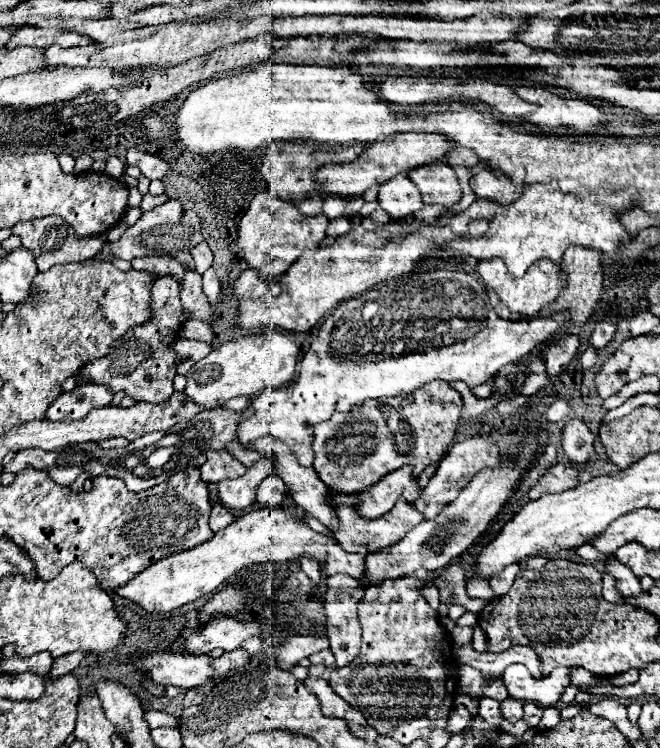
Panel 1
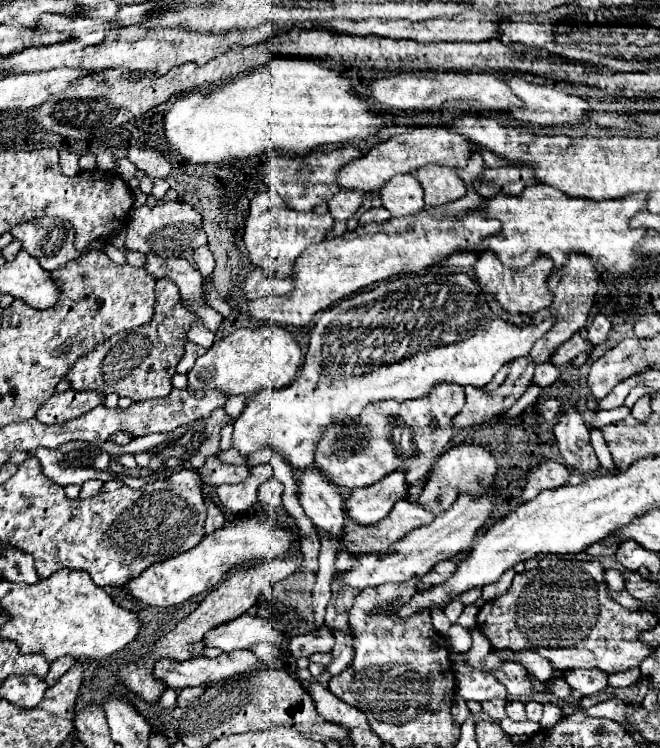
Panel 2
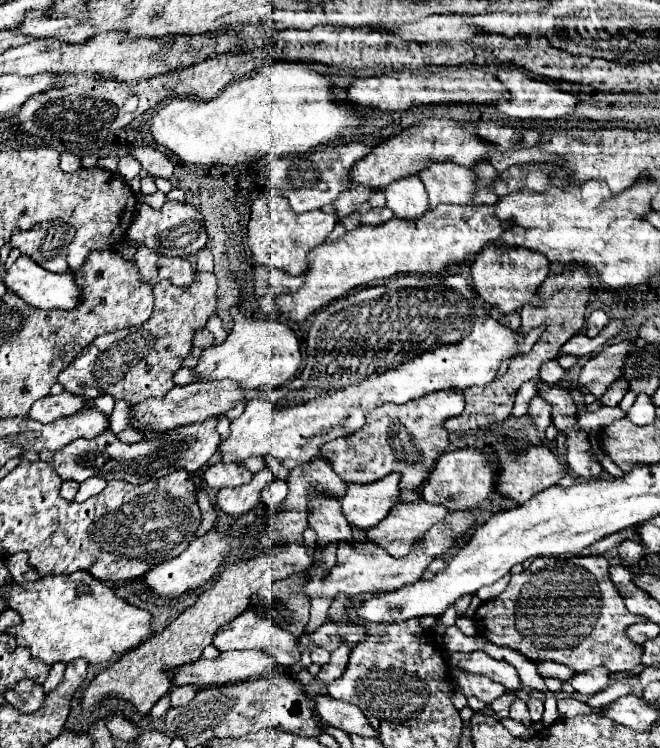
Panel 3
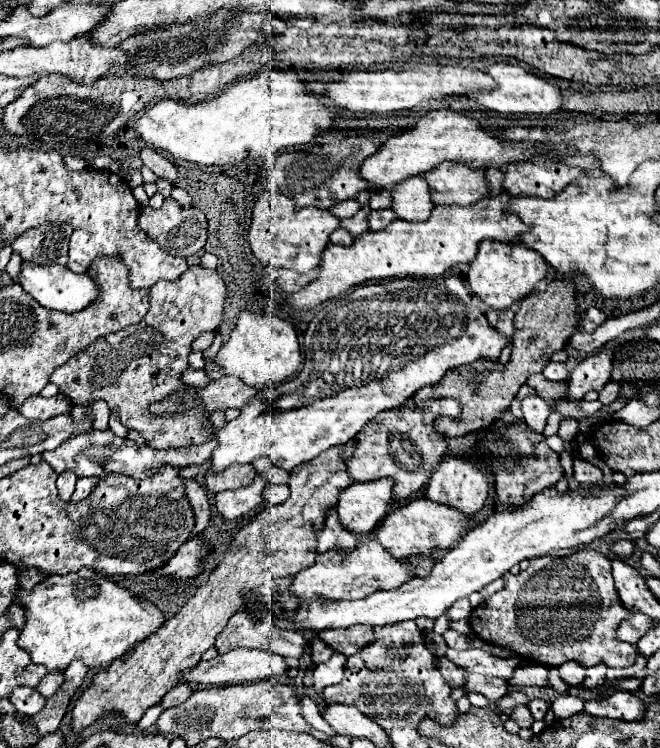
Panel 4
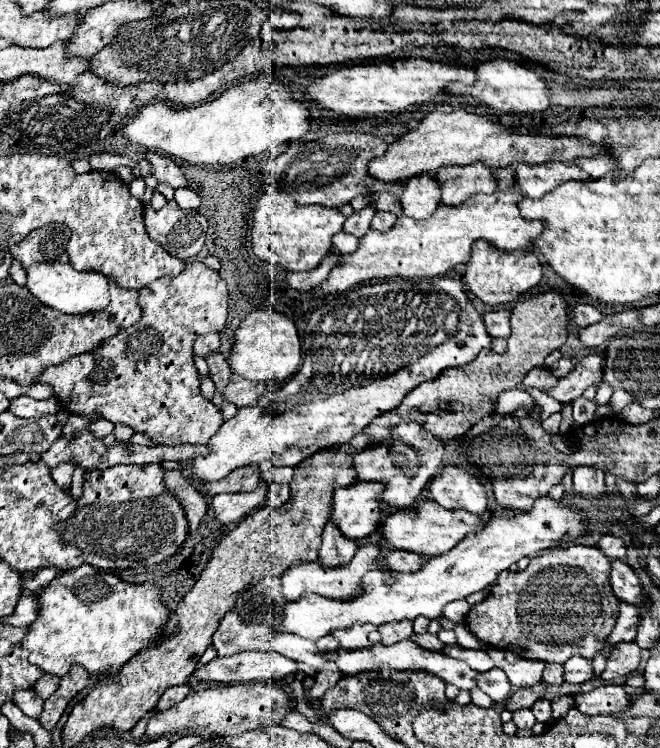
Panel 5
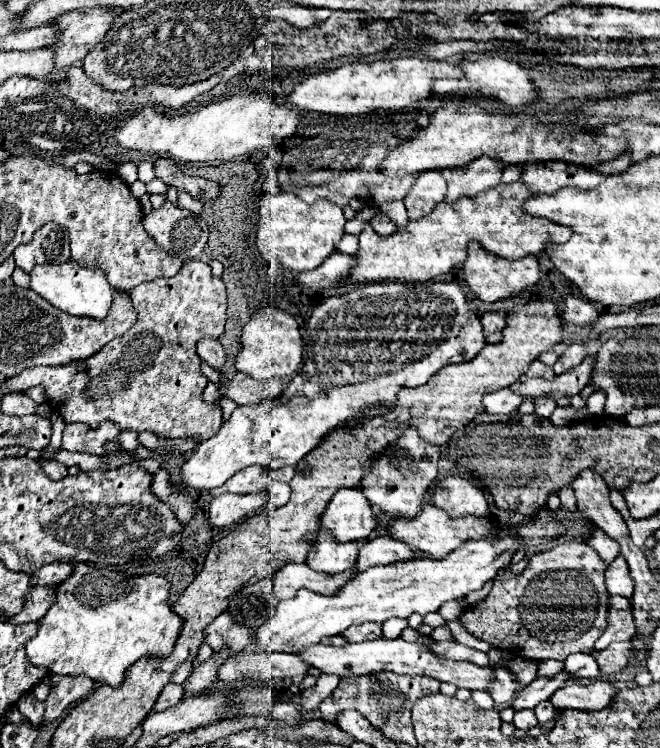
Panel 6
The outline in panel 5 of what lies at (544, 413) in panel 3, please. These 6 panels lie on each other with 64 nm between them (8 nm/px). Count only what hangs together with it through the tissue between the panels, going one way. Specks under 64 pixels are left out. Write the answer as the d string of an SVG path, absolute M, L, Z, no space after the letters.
M514 388L514 390L508 390L508 392L502 392L498 396L498 404L496 404L496 414L512 414L516 412L518 408L526 408L528 410L528 416L532 420L540 420L540 406L534 402L534 398L522 390L522 388Z

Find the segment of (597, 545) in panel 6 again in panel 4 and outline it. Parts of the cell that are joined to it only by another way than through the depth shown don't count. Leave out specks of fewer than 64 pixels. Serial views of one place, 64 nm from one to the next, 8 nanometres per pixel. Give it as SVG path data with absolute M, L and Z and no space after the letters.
M620 540L610 546L612 552L616 552L620 558L630 558L634 554L634 544L630 540Z

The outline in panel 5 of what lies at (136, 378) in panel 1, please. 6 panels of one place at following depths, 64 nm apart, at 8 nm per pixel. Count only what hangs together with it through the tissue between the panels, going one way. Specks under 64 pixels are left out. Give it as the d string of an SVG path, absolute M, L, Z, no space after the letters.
M188 262L176 278L160 278L142 288L138 300L144 314L134 326L120 330L116 336L100 344L100 348L96 348L96 352L92 354L78 354L60 366L48 368L40 376L40 382L46 382L54 388L58 400L66 410L84 416L100 414L114 424L120 422L130 426L134 432L144 432L152 442L160 446L208 444L208 440L218 432L224 420L218 408L210 400L204 400L200 396L192 344L200 334L220 332L224 328L228 314L226 282L204 262Z

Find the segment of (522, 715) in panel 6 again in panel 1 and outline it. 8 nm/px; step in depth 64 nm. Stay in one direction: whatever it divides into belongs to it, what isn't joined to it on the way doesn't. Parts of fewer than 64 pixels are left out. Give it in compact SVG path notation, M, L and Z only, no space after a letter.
M506 698L504 702L500 702L500 712L502 712L502 718L506 718L514 724L514 722L522 720L522 702Z

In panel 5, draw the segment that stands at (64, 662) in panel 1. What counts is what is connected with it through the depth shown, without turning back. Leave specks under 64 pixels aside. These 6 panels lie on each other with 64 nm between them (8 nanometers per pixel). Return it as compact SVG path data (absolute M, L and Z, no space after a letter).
M44 674L38 682L36 682L36 686L34 686L34 690L36 690L36 694L40 696L40 698L48 698L48 696L52 696L54 692L56 692L56 688L60 686L60 676L52 676L52 674Z

